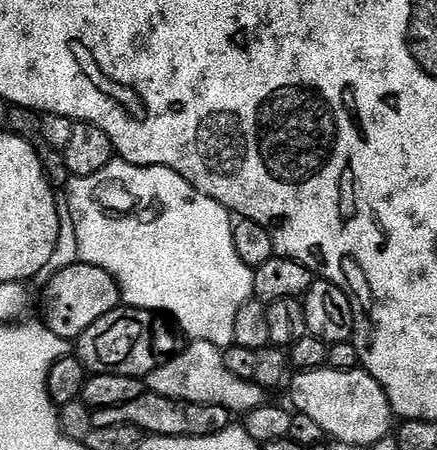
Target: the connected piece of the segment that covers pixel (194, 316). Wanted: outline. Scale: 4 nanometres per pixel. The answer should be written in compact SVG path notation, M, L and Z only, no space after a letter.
M116 158L111 164L107 164L98 174L90 174L90 178L73 176L68 181L66 189L68 195L68 212L72 215L72 232L76 238L78 248L77 256L83 263L98 266L106 270L116 280L119 286L121 301L130 308L146 309L153 314L168 312L189 335L189 339L210 342L218 345L222 350L231 347L234 340L234 322L237 321L238 310L244 304L253 299L253 274L234 247L233 240L233 219L228 209L212 198L207 198L204 194L195 190L184 178L179 176L174 170L163 168L162 166L150 166L143 168L137 164L127 164L126 161Z

